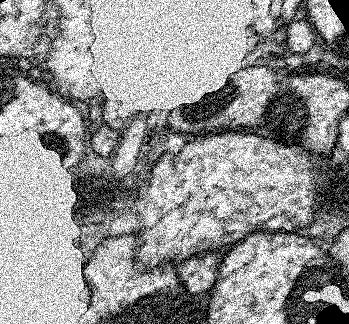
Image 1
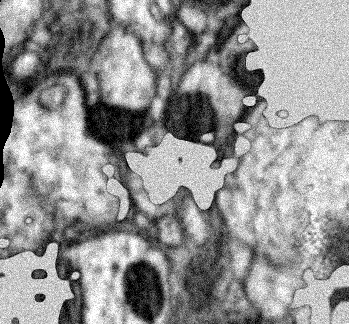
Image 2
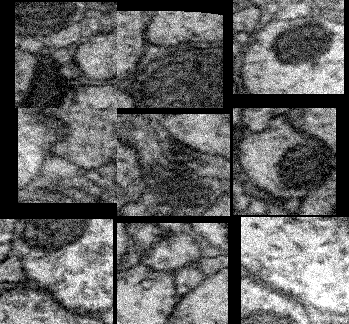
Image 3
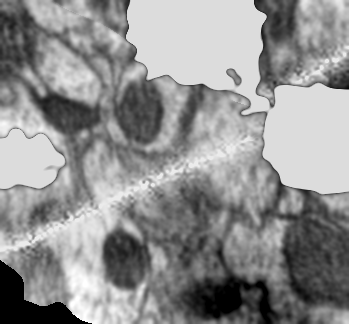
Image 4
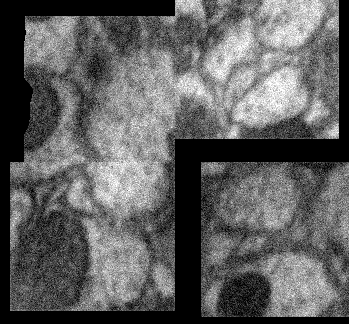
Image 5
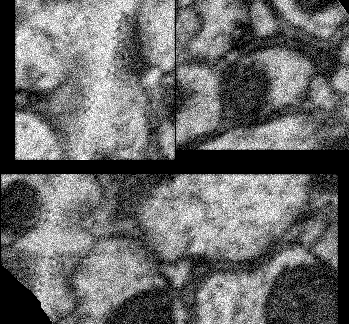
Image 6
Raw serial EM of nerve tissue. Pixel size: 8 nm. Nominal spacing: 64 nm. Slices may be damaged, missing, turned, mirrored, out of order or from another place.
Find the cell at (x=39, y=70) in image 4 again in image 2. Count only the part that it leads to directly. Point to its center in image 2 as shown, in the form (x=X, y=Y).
(x=126, y=83)

